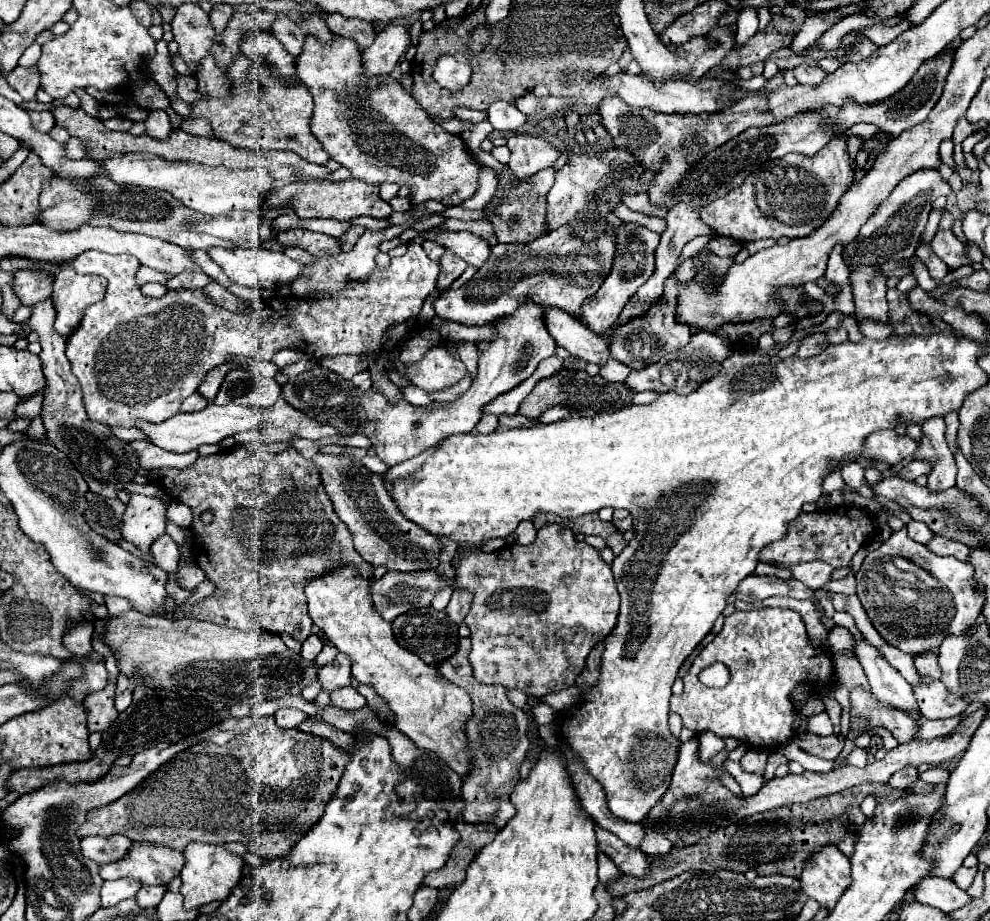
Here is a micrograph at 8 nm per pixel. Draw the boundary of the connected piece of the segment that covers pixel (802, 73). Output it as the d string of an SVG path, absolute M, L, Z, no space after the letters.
M798 65L794 69L794 77L798 79L798 83L802 85L820 85L824 79L826 79L826 71L818 65Z

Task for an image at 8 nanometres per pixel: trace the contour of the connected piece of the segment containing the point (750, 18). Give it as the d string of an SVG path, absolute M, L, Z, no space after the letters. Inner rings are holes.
M746 7L740 11L740 17L736 21L736 37L735 44L740 47L742 43L746 43L754 33L758 31L758 17L756 17L756 9Z

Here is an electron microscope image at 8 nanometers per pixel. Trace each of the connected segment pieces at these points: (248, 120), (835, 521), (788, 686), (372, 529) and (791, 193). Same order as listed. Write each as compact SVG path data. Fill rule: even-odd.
M258 63L250 73L250 81L256 81L260 87L252 89L252 85L232 87L226 97L214 99L202 95L198 101L190 103L192 111L188 119L206 119L212 127L212 135L220 141L226 141L234 147L242 149L280 149L294 151L302 159L324 165L328 161L328 153L316 141L310 131L310 113L312 113L312 95L298 79L286 79L278 75L278 69L266 63Z
M846 507L844 511L840 509L822 509L814 513L800 513L786 531L786 537L780 541L774 541L766 545L760 551L760 561L764 563L778 563L778 565L798 565L798 563L808 563L808 561L826 561L834 569L848 567L854 553L872 537L876 535L876 521L858 511L856 507Z
M790 609L734 611L732 615L728 615L724 619L724 627L714 637L714 641L708 643L700 651L700 655L694 659L690 671L684 677L684 691L680 695L670 697L670 711L678 713L682 717L684 727L688 727L694 733L712 731L714 735L718 735L722 739L734 737L752 747L774 749L794 737L796 711L794 711L794 703L792 703L792 693L802 685L808 685L810 692L815 692L815 694L817 691L821 693L824 691L823 689L830 689L836 685L832 657L830 657L828 649L816 649L810 643L802 617ZM714 663L724 663L730 669L730 683L726 687L712 688L700 683L698 673Z
M318 453L312 459L320 467L322 483L334 503L336 515L348 525L354 547L372 567L384 565L390 571L418 571L438 567L440 543L414 521L408 521L390 499L380 475L368 471L356 457L336 457Z
M844 135L834 137L814 157L790 153L782 159L766 161L760 169L750 173L740 187L704 205L700 211L702 219L714 233L732 237L742 245L768 237L794 239L810 235L814 229L822 227L828 221L840 197L854 181L846 139L848 137Z

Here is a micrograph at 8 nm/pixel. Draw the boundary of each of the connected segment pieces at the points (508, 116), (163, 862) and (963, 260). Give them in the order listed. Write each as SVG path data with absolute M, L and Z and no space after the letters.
M496 101L488 107L488 121L498 131L516 131L526 123L526 115L520 113L512 103Z
M134 841L122 860L101 866L99 874L104 880L129 877L142 885L168 885L184 863L184 853L178 849Z
M938 229L932 239L932 251L950 267L958 269L962 265L970 265L972 261L966 255L966 247L954 237L950 229Z

